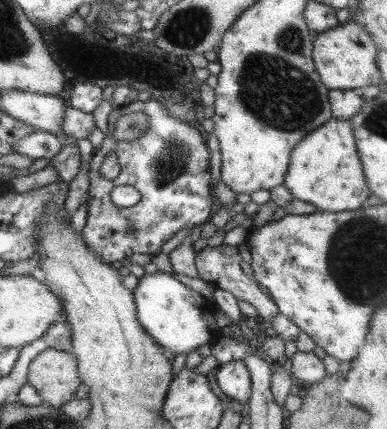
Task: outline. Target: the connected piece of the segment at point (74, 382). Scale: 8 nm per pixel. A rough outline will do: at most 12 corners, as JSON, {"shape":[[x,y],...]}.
{"shape":[[46,348],[27,382],[46,405],[75,398],[81,383],[70,352]]}

